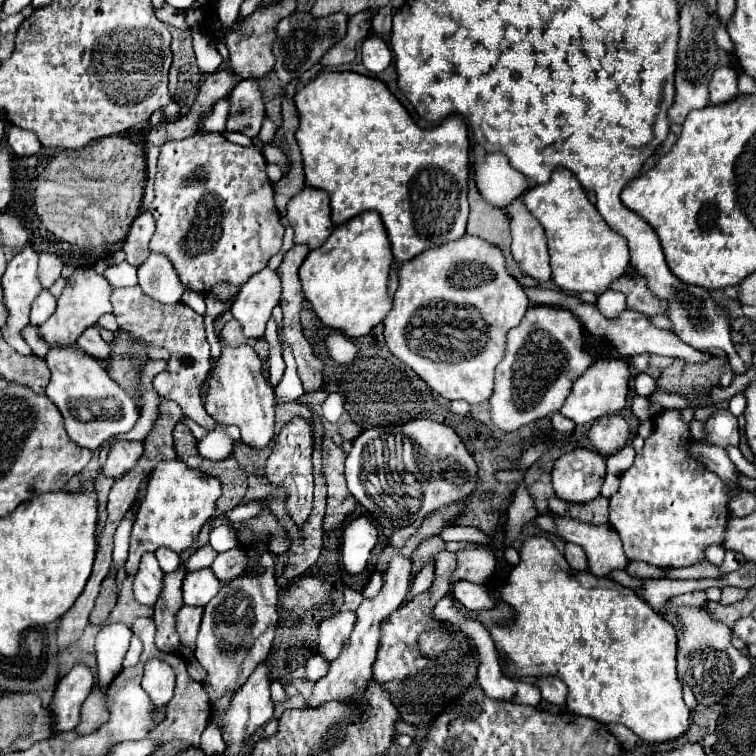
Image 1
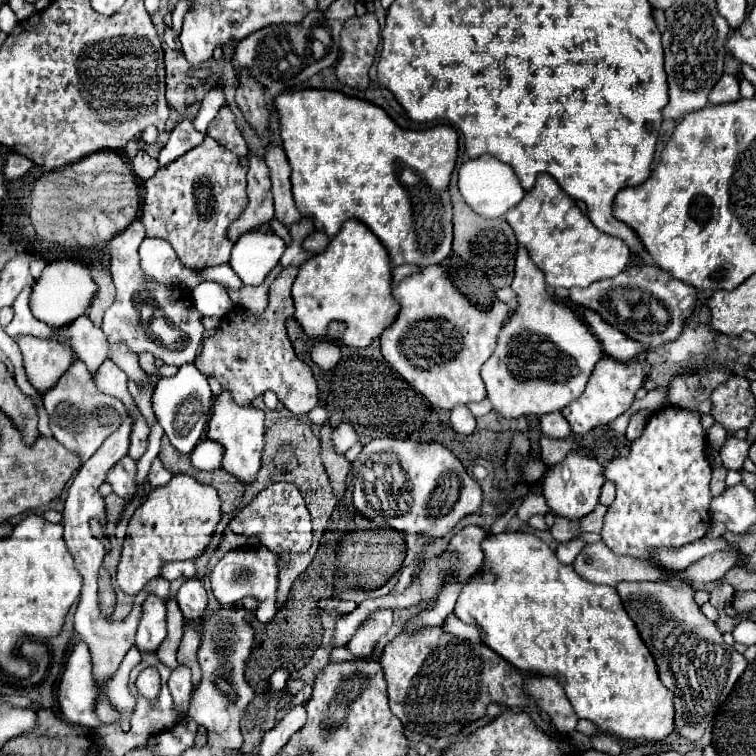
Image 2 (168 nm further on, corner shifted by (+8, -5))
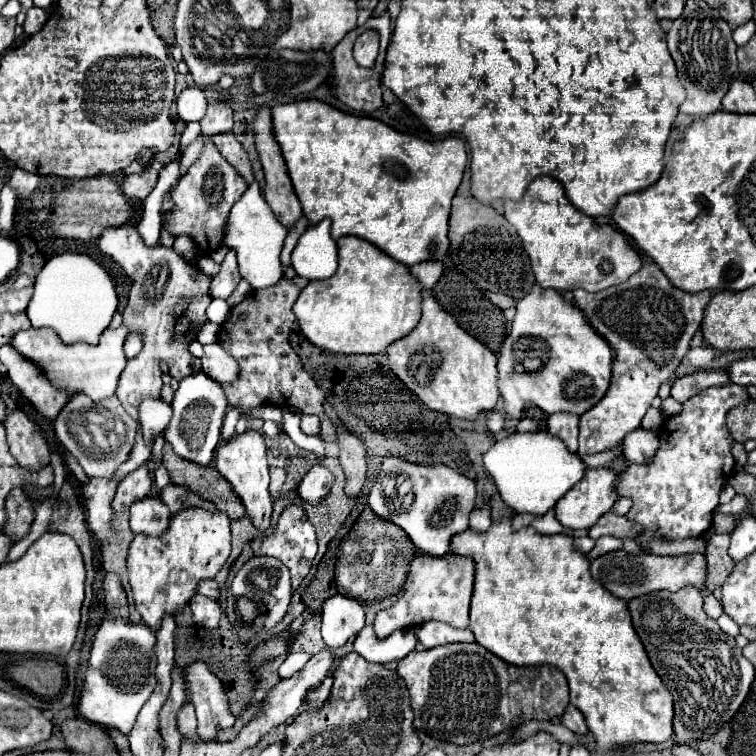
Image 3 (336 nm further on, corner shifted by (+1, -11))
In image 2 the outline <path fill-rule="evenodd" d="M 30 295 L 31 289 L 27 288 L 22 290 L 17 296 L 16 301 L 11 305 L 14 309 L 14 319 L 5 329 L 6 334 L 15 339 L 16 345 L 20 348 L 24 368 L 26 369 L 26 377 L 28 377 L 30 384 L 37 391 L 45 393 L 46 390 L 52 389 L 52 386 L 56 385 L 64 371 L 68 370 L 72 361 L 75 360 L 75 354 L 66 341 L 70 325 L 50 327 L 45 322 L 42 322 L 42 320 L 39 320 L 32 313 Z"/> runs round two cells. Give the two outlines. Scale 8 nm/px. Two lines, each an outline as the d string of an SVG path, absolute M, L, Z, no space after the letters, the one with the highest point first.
M31 289L22 290L13 302L14 309L13 320L5 327L6 334L12 339L21 335L30 335L37 338L49 338L51 335L51 327L42 320L39 320L32 313L30 303Z
M70 325L51 327L51 335L45 339L30 335L15 338L23 356L26 377L41 393L52 389L75 360L74 351L66 341L69 329Z

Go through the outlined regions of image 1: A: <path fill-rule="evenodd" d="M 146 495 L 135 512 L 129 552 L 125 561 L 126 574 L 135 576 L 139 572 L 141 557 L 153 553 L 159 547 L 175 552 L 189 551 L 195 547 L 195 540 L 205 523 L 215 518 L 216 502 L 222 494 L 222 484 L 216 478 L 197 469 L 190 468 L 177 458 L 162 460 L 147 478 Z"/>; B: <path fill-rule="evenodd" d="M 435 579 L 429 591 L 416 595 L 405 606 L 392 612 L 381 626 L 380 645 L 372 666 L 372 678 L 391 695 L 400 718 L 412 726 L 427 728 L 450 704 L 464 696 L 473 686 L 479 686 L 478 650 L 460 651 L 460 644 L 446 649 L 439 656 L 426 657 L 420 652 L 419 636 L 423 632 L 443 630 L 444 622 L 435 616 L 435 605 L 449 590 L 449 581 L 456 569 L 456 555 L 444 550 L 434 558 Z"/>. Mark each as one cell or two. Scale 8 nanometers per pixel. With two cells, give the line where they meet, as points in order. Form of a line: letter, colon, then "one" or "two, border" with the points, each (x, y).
A: one
B: one

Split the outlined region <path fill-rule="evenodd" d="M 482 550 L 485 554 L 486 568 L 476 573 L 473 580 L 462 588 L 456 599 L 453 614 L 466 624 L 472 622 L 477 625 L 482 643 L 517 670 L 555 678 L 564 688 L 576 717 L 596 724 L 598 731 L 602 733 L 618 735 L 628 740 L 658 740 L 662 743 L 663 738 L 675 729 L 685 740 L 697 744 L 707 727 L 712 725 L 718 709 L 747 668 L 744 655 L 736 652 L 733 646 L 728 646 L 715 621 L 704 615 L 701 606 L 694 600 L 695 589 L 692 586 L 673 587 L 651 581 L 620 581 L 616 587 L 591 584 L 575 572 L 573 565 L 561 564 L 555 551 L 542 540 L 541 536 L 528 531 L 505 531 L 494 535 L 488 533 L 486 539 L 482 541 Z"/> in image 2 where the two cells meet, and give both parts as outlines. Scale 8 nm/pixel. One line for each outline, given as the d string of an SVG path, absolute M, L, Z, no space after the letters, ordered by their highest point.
M505 531L498 534L488 533L486 539L482 541L482 550L485 554L486 568L482 572L476 573L473 580L466 584L455 602L453 614L462 622L477 625L482 637L482 643L491 648L503 660L509 662L511 666L529 672L531 674L543 674L555 678L556 681L564 688L564 692L576 717L586 719L597 725L598 731L608 735L618 735L628 740L658 740L663 742L663 738L671 734L675 729L675 705L673 694L669 693L668 688L664 687L659 675L656 661L652 653L636 628L633 620L630 619L625 610L624 603L613 586L591 584L580 577L575 572L573 565L561 564L553 551L543 540L542 537L535 533L526 531Z
M620 581L615 590L652 653L663 686L673 694L675 730L685 740L697 744L746 670L746 658L724 642L715 621L708 619L694 600L695 589L692 586Z

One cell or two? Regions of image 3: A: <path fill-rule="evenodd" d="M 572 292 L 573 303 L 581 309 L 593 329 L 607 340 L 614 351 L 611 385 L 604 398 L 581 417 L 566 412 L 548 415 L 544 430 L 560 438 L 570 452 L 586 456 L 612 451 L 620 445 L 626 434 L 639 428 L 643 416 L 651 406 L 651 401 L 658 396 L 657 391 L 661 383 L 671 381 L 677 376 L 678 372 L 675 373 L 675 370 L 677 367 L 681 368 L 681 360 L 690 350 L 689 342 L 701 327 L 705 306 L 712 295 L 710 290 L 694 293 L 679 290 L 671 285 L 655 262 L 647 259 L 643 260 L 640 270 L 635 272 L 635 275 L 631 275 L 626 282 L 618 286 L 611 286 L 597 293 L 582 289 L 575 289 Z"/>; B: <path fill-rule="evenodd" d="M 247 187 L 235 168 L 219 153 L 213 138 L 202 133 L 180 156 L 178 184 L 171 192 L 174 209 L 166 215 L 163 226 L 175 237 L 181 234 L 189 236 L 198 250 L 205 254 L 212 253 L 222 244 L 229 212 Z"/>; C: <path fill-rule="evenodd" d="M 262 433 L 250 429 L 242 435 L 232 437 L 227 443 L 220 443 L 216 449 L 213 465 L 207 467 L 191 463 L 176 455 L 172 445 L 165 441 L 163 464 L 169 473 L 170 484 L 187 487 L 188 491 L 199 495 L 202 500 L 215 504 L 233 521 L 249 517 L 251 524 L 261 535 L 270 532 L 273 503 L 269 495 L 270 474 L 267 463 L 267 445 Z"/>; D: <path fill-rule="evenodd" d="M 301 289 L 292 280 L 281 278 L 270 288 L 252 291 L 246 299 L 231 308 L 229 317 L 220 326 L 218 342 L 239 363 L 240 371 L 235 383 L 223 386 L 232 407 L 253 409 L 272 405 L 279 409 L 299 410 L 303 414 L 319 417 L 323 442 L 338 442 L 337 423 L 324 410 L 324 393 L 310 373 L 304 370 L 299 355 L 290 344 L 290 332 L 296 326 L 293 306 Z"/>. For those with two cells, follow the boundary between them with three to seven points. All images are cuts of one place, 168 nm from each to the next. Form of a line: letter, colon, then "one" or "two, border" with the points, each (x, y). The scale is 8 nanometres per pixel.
A: two, border (580, 417), (578, 435), (576, 452)
B: two, border (209, 138), (203, 143), (188, 170), (178, 179)
C: two, border (213, 465), (242, 504), (246, 516)
D: one

